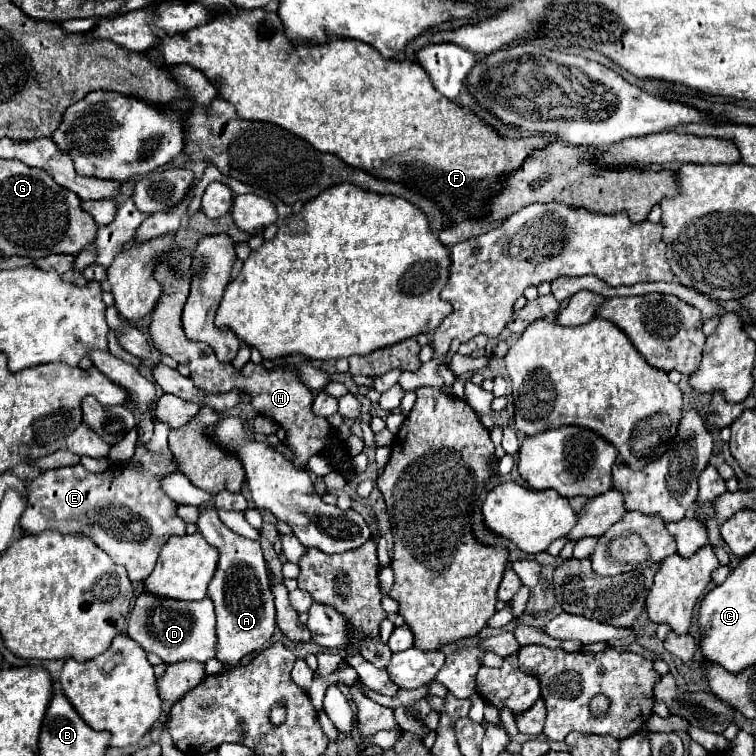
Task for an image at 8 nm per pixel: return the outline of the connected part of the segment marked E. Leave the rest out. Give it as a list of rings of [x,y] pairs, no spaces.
[[[155,423],[155,433],[151,441],[143,443],[137,439],[135,455],[121,465],[113,465],[103,473],[89,473],[81,463],[59,467],[53,471],[45,471],[43,475],[35,477],[27,483],[27,507],[21,515],[21,529],[29,535],[39,535],[43,531],[59,531],[63,535],[83,535],[95,545],[99,545],[103,551],[111,555],[111,559],[117,565],[123,565],[129,573],[131,581],[143,581],[151,575],[155,561],[159,557],[159,551],[163,543],[173,535],[185,535],[185,521],[177,515],[177,503],[167,497],[167,493],[161,487],[161,479],[175,473],[173,455],[167,445],[169,425],[167,423]]]

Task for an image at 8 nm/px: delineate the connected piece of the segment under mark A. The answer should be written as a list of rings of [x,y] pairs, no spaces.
[[[201,509],[197,527],[205,537],[205,541],[211,547],[217,547],[219,551],[217,571],[207,591],[207,595],[215,605],[215,615],[217,615],[215,659],[219,659],[227,667],[229,665],[235,667],[247,653],[261,649],[273,637],[275,631],[275,605],[273,605],[273,593],[269,589],[267,563],[263,559],[259,541],[251,541],[231,531],[217,517],[215,509]]]

